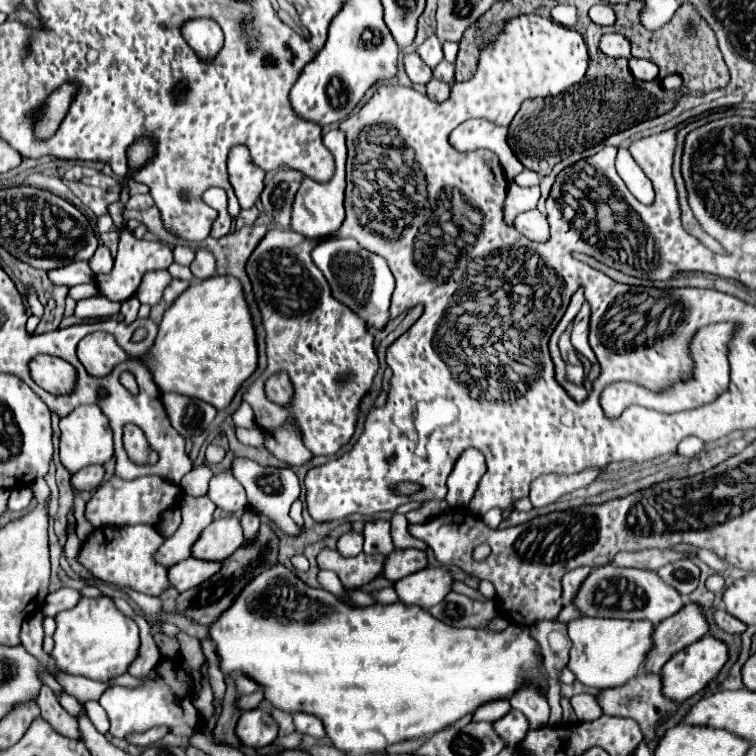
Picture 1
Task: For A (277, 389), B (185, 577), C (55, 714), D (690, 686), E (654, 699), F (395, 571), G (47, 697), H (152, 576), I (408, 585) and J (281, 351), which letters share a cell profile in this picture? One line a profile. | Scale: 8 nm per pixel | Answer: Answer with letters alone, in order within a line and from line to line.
A
B
C G
D
E
F
H
I
J

